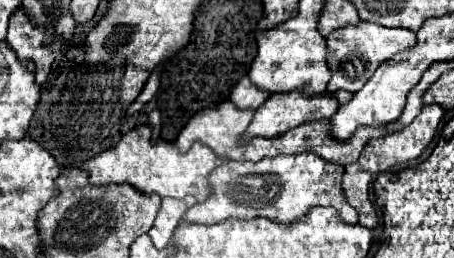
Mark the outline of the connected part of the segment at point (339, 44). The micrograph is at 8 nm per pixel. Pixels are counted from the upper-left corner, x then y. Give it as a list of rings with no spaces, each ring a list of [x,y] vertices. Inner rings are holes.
[[[361,21],[355,27],[343,27],[337,29],[329,35],[327,39],[327,53],[329,53],[329,69],[333,73],[327,91],[337,91],[337,89],[345,89],[345,91],[359,91],[375,73],[375,69],[393,59],[397,53],[411,49],[417,43],[417,37],[413,31],[407,29],[391,29],[391,27],[383,27],[383,25],[375,25],[369,21]],[[351,37],[355,37],[355,43],[351,43]]]

